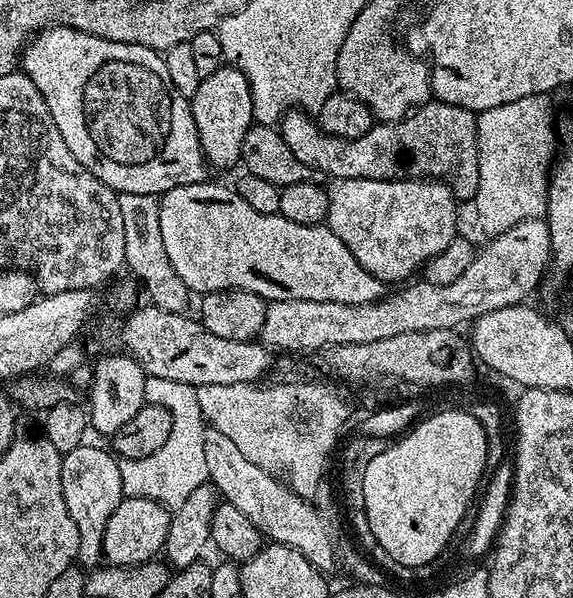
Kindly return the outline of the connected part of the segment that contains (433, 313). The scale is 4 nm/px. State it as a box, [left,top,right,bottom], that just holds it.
[259,219,552,355]

